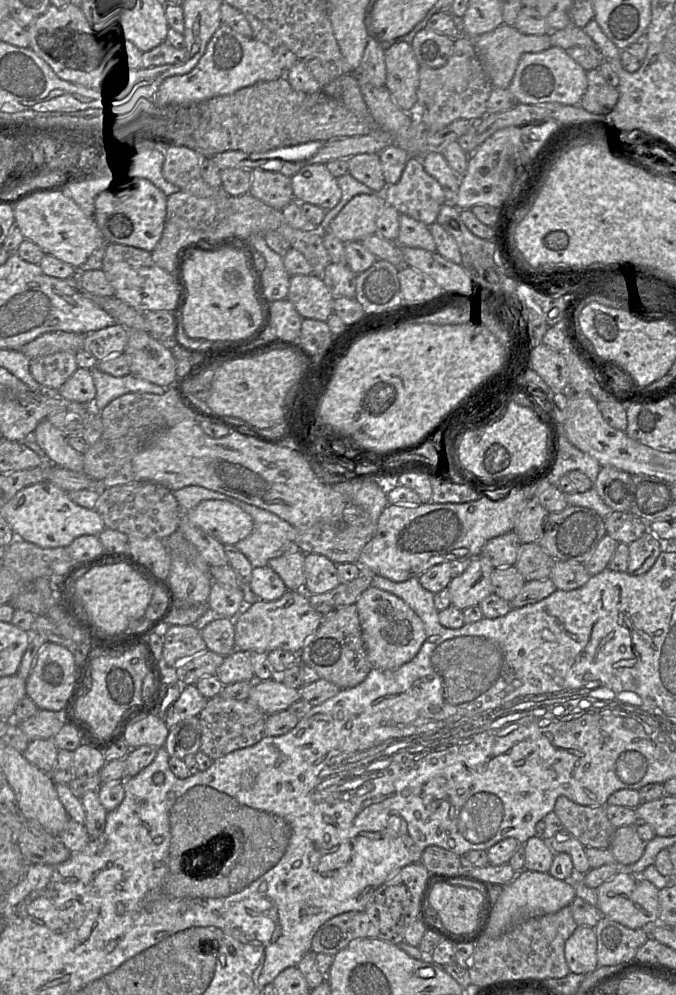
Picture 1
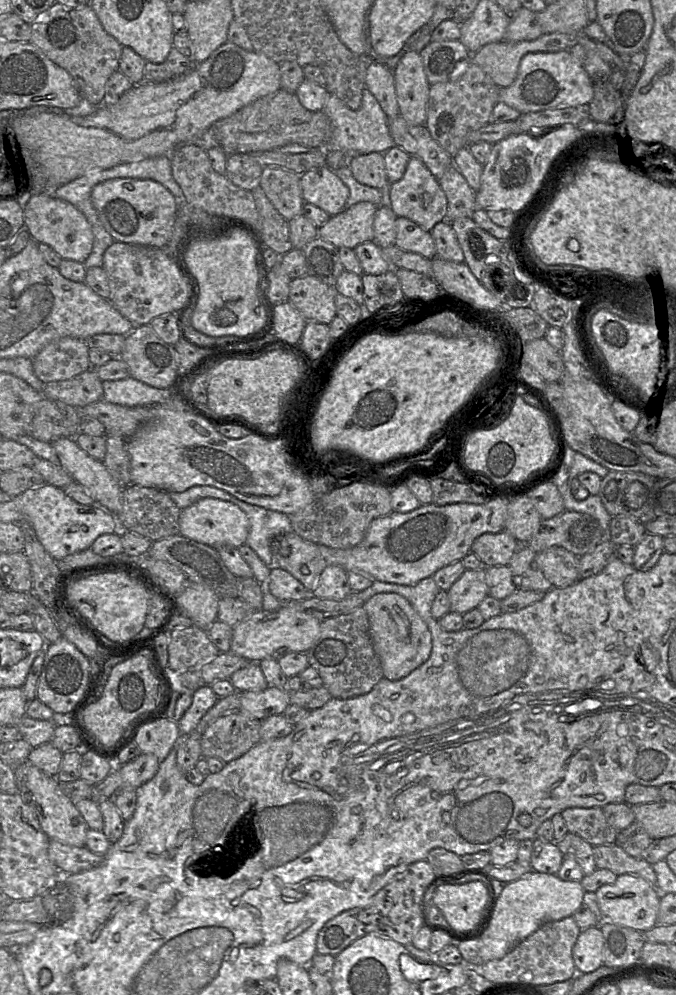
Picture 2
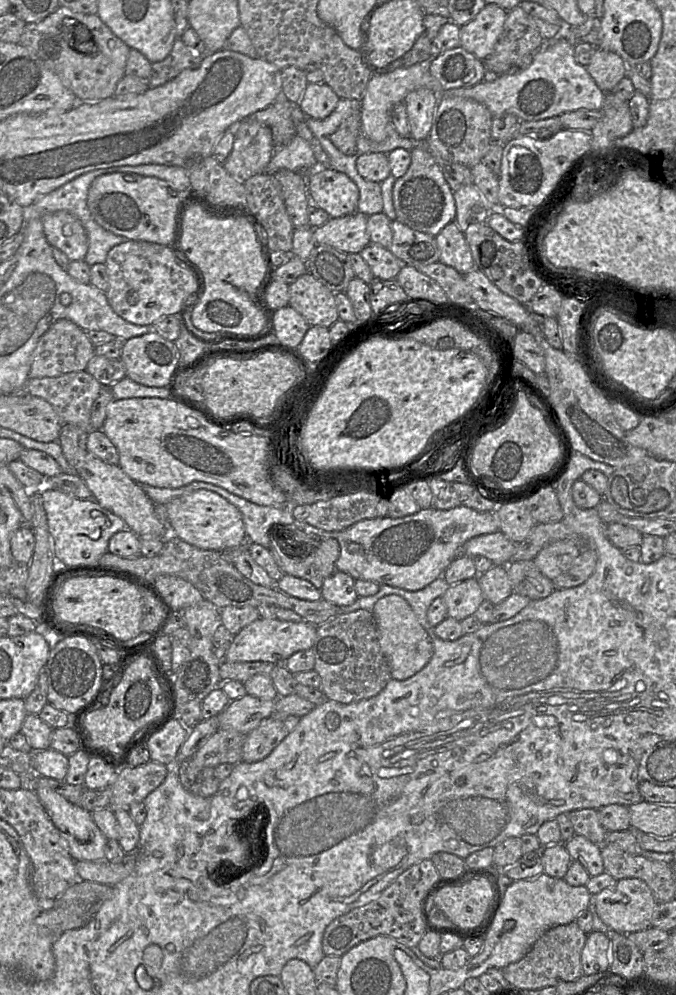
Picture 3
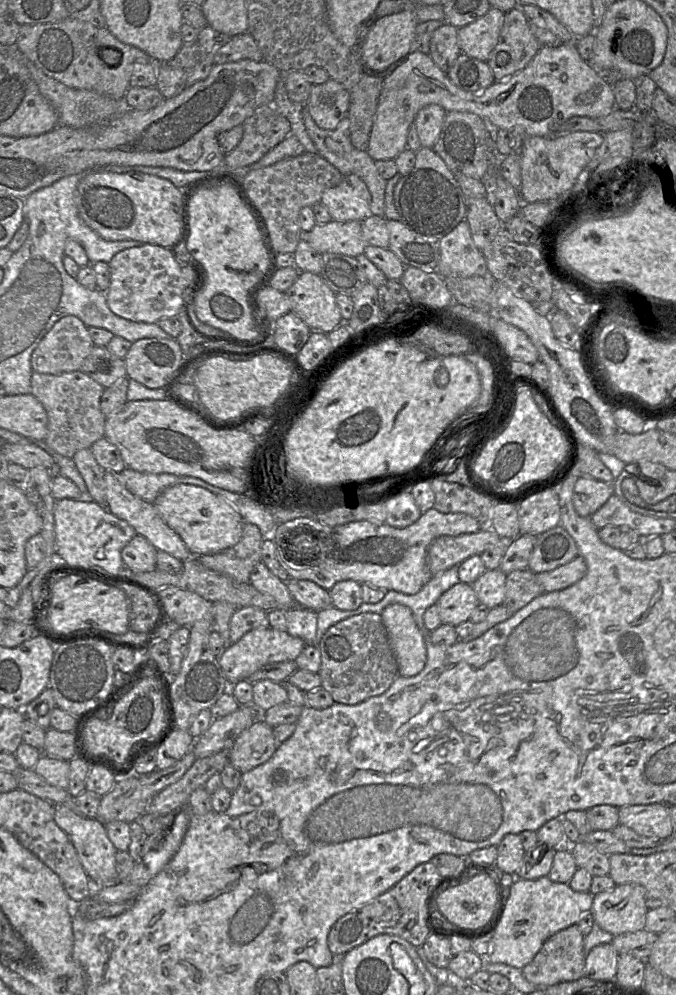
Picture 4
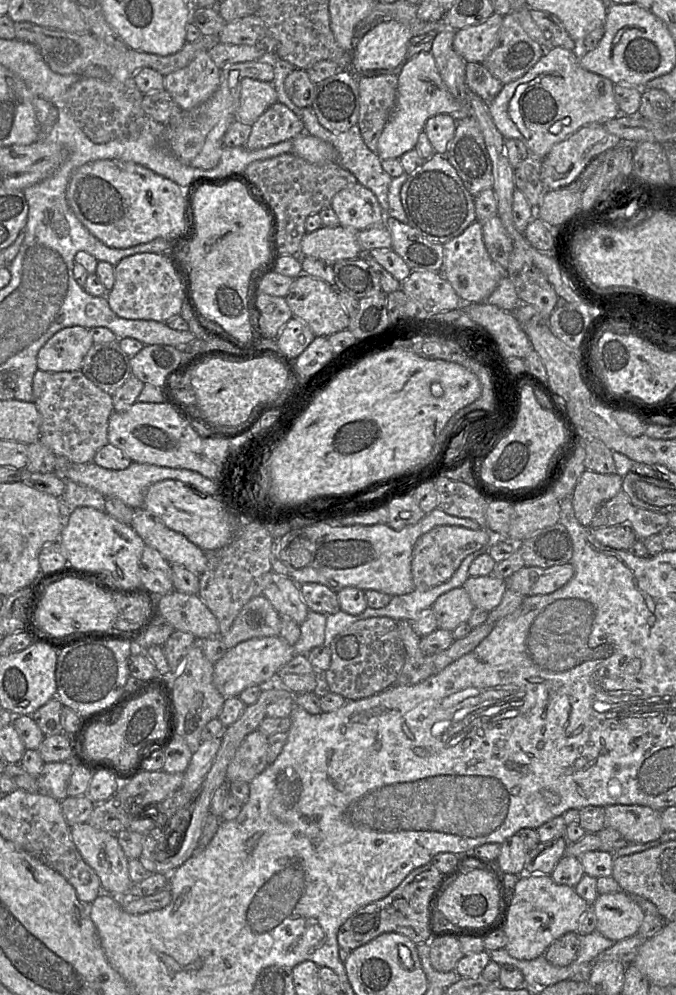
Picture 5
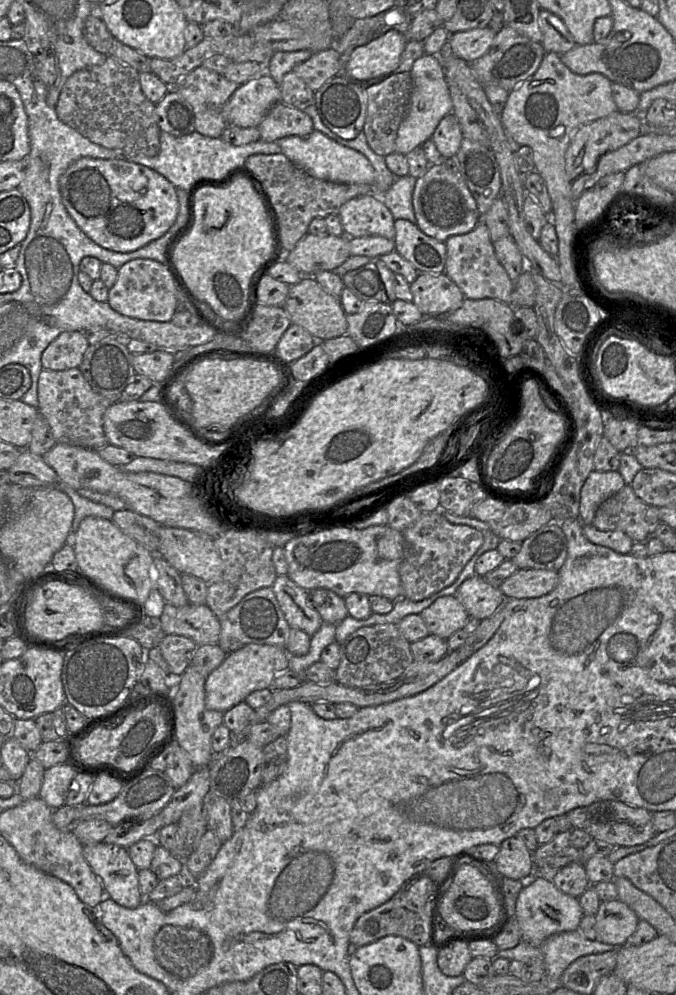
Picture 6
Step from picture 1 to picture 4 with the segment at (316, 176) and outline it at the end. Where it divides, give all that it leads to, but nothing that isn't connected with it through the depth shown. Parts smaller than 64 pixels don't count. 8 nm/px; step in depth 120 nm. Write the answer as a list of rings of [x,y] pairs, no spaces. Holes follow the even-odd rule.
[[[354,174],[343,176],[334,187],[326,190],[320,201],[332,220],[364,221],[371,215],[371,195],[366,184]]]

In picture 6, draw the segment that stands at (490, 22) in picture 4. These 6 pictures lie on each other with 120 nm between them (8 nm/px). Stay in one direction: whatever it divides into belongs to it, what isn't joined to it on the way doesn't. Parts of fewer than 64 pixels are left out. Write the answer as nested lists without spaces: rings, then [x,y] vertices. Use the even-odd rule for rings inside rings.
[[[490,27],[476,28],[451,34],[448,43],[454,56],[472,63],[489,50],[496,35]]]

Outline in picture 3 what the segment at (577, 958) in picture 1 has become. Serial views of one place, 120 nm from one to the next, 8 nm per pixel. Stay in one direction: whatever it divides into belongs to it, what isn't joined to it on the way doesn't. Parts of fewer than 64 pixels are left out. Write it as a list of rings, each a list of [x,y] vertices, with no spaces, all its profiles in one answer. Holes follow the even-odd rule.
[[[591,931],[581,952],[583,975],[604,972],[611,965],[611,939],[608,933]]]

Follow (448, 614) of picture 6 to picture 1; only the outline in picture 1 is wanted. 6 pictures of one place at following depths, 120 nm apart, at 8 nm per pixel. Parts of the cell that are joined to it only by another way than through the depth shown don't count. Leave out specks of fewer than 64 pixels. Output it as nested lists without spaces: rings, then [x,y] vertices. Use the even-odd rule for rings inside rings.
[[[482,557],[470,561],[467,569],[452,578],[448,585],[451,603],[454,607],[465,610],[476,606],[493,593],[491,575],[494,567]]]

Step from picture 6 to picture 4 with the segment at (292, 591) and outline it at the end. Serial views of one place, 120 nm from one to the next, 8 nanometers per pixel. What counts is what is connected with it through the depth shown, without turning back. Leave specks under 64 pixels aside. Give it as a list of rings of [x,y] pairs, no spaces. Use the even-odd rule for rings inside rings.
[[[262,561],[255,564],[251,570],[250,583],[258,591],[271,595],[279,603],[279,609],[297,606],[286,582],[275,576]]]

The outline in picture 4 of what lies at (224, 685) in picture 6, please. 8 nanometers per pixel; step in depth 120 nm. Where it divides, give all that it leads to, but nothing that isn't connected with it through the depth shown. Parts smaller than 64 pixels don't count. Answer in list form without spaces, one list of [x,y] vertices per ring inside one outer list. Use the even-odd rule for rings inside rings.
[[[258,627],[248,631],[237,642],[230,645],[218,657],[219,665],[229,684],[246,680],[256,671],[267,664],[295,661],[304,649],[306,643],[299,637],[291,636],[288,632],[279,631],[272,627]]]

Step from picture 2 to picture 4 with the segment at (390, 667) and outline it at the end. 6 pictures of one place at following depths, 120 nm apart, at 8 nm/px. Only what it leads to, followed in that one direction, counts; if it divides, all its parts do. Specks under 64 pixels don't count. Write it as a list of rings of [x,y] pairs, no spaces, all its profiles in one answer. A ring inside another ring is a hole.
[[[393,603],[383,609],[381,617],[396,657],[399,676],[416,676],[426,665],[427,651],[412,611],[403,604]]]

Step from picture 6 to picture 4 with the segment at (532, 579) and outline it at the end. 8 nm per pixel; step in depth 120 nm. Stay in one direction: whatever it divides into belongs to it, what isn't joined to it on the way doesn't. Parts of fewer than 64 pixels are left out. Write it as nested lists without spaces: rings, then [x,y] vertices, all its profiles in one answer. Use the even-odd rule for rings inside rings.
[[[577,555],[572,561],[554,570],[536,573],[536,579],[543,592],[562,590],[581,580],[587,572],[583,557]]]

